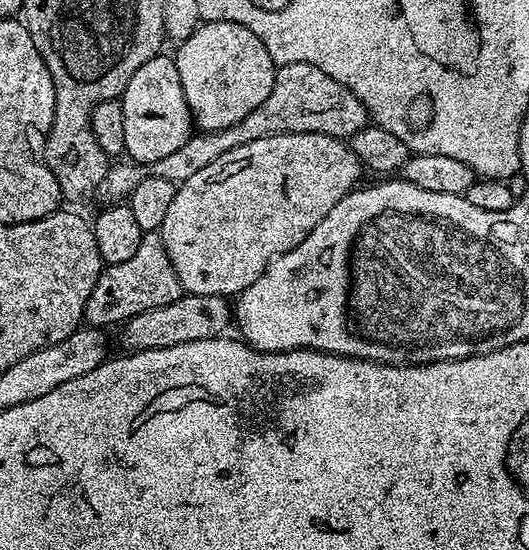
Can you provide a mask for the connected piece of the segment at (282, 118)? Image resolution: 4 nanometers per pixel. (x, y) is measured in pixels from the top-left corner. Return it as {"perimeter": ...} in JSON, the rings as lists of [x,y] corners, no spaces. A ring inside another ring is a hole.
{"perimeter":[[[306,62],[282,64],[277,67],[274,86],[270,86],[270,95],[258,110],[250,110],[242,122],[217,132],[197,131],[174,154],[166,154],[158,162],[147,165],[147,175],[154,178],[166,178],[176,185],[186,178],[198,174],[214,162],[214,158],[222,158],[226,150],[235,150],[237,146],[246,146],[246,142],[258,142],[258,138],[270,138],[278,134],[326,134],[337,138],[350,138],[358,130],[369,127],[366,106],[342,82],[334,82],[330,74],[318,70],[318,66],[310,66]]]}

